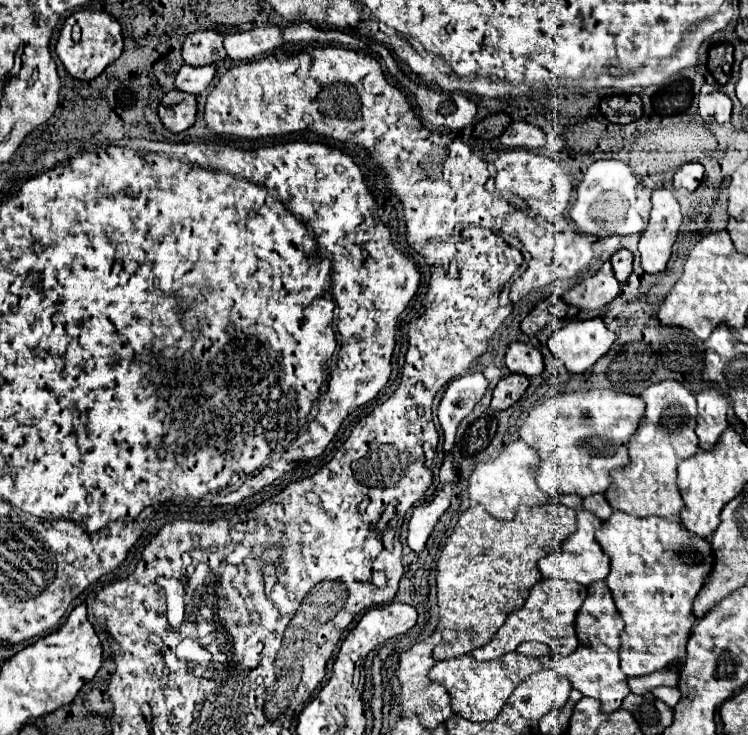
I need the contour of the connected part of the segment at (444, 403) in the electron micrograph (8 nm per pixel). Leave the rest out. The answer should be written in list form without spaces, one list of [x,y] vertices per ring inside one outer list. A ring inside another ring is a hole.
[[[482,372],[466,374],[462,378],[456,378],[446,388],[440,404],[438,404],[438,420],[442,424],[444,448],[450,450],[454,446],[456,428],[460,422],[474,410],[474,406],[480,402],[484,392],[488,390],[488,380],[482,376]]]

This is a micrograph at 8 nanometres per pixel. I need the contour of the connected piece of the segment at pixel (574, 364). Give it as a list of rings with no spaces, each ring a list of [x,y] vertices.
[[[592,318],[556,330],[548,340],[548,348],[572,374],[582,374],[610,350],[614,340],[616,336],[606,328],[604,320]]]

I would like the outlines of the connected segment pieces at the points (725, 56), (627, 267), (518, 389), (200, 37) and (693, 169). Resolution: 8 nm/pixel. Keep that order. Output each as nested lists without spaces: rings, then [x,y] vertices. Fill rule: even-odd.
[[[716,44],[708,52],[708,70],[716,78],[720,86],[724,86],[730,80],[730,68],[732,68],[732,44]]]
[[[620,250],[620,252],[616,252],[616,254],[610,258],[610,262],[612,262],[612,268],[614,268],[614,272],[616,272],[616,278],[618,278],[620,282],[626,282],[628,276],[632,274],[632,254],[630,254],[630,250]]]
[[[520,374],[506,376],[494,388],[490,406],[494,410],[506,410],[506,408],[510,408],[514,402],[518,402],[522,398],[526,388],[528,388],[528,378],[526,376],[520,376]]]
[[[212,30],[188,34],[182,46],[182,58],[192,66],[206,66],[224,60],[226,52],[222,46],[222,36]]]
[[[690,162],[690,164],[684,164],[676,174],[674,174],[674,188],[680,190],[688,190],[688,192],[694,192],[700,184],[702,184],[702,178],[704,178],[704,166],[698,164],[698,162]]]

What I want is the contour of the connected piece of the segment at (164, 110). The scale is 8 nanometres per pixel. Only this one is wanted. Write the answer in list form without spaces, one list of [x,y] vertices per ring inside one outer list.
[[[170,90],[160,106],[158,106],[158,116],[170,132],[184,132],[194,124],[196,116],[196,96],[184,94],[178,90]]]

